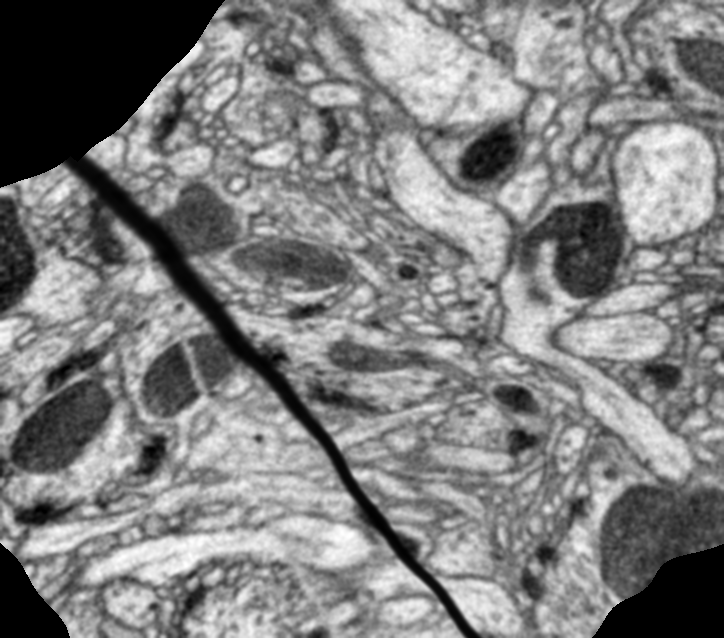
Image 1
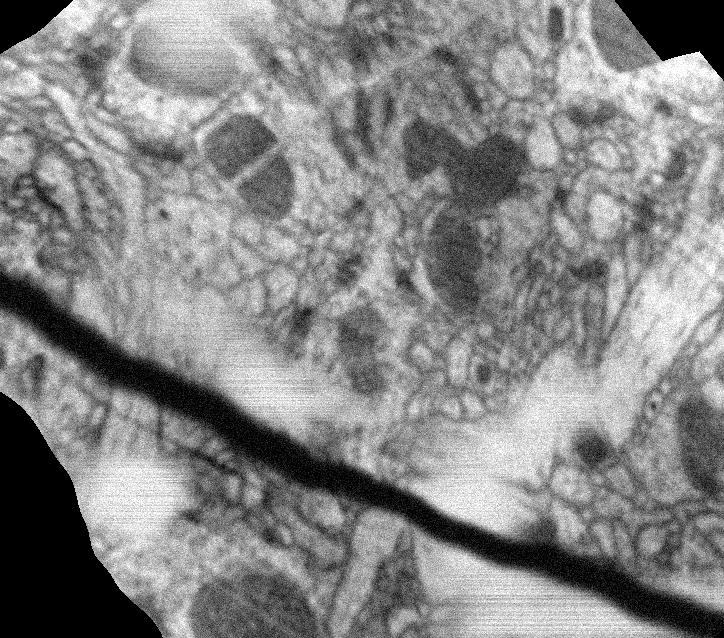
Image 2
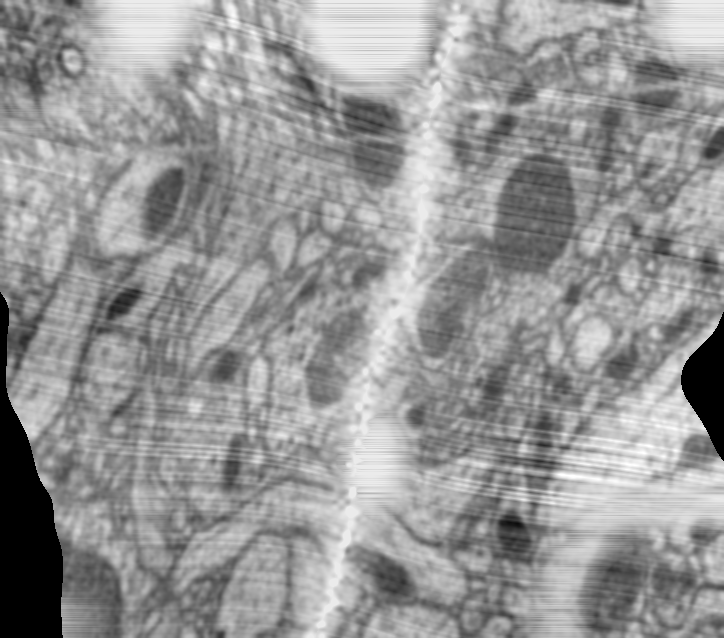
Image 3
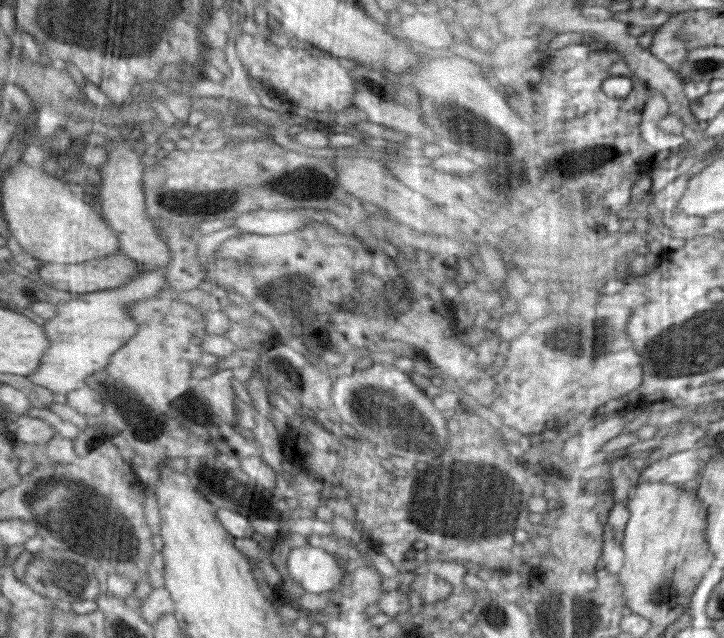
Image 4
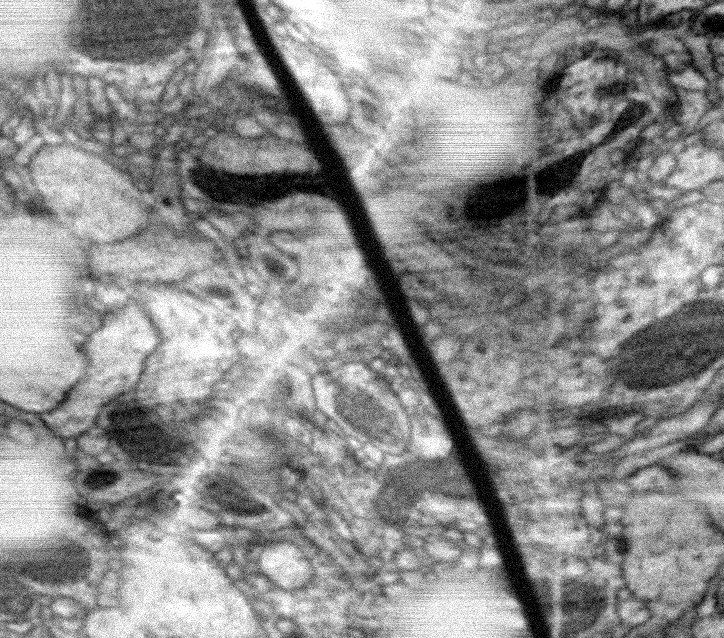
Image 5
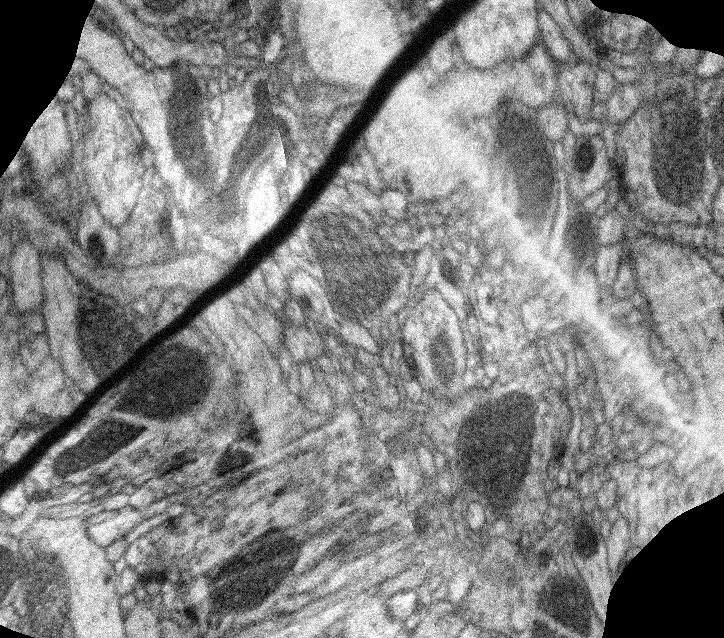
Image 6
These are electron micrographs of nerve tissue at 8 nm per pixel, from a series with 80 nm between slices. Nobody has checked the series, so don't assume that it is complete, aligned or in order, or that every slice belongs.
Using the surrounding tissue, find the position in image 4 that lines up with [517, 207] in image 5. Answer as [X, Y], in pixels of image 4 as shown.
[524, 197]

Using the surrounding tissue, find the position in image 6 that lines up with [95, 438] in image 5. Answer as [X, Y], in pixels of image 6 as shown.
[541, 125]

